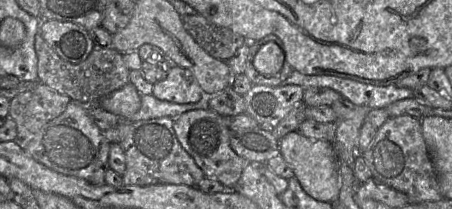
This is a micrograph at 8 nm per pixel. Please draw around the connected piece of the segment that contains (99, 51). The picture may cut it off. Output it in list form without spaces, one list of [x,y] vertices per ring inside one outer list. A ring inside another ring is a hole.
[[[38,31],[35,36],[35,52],[38,82],[83,104],[99,104],[102,98],[130,83],[131,70],[125,64],[123,54],[112,46],[95,45],[86,60],[72,64],[62,59]]]

